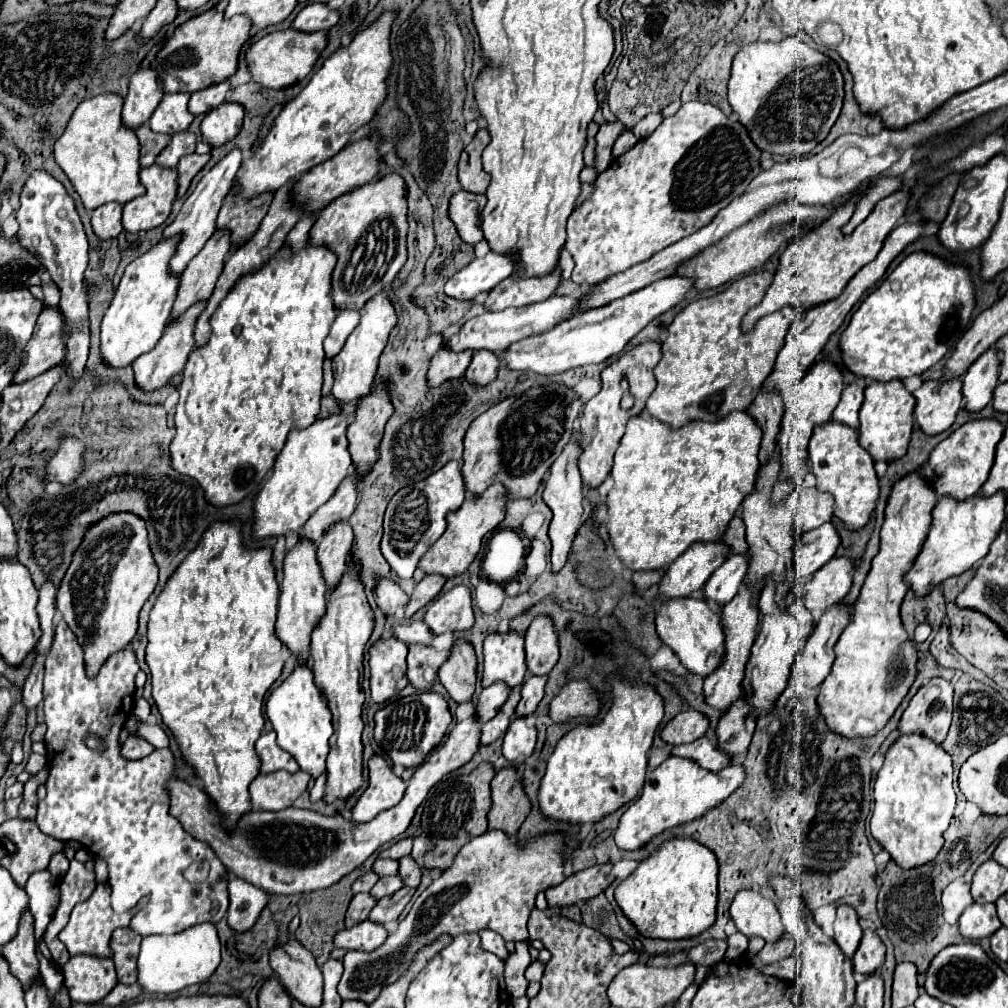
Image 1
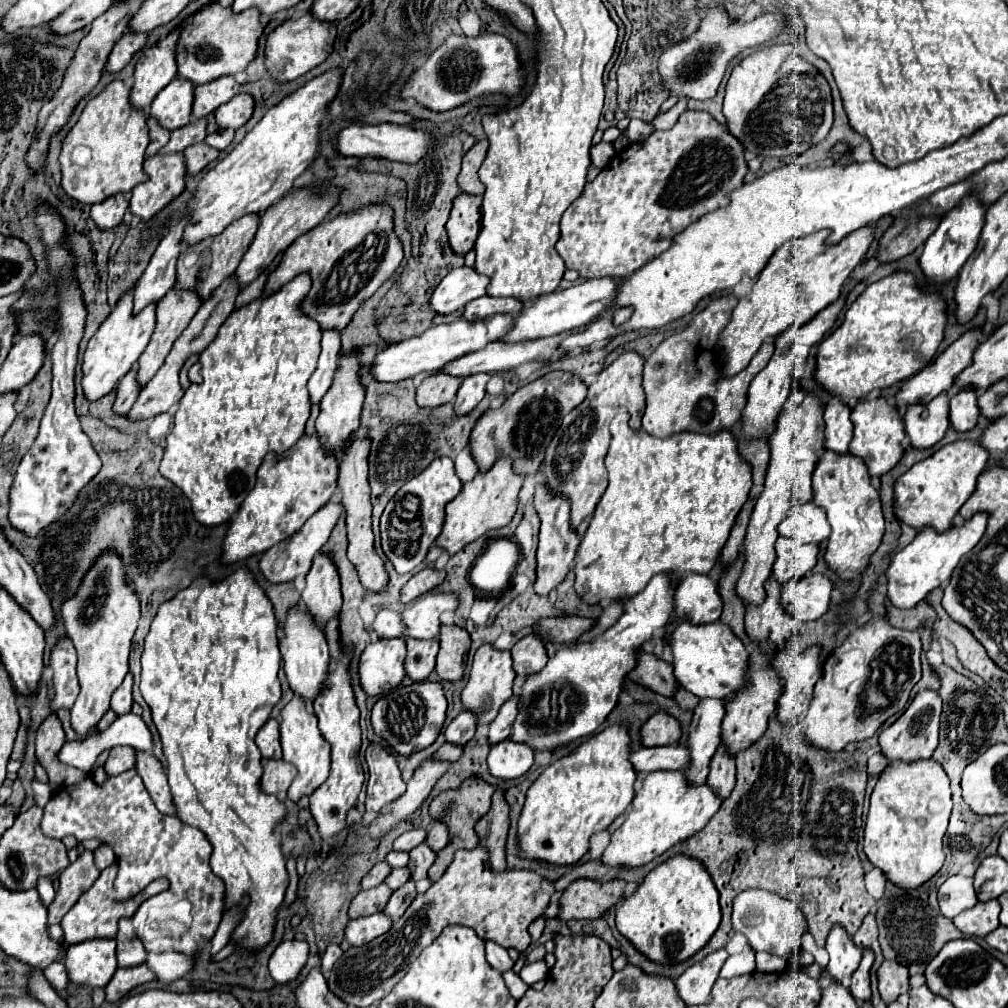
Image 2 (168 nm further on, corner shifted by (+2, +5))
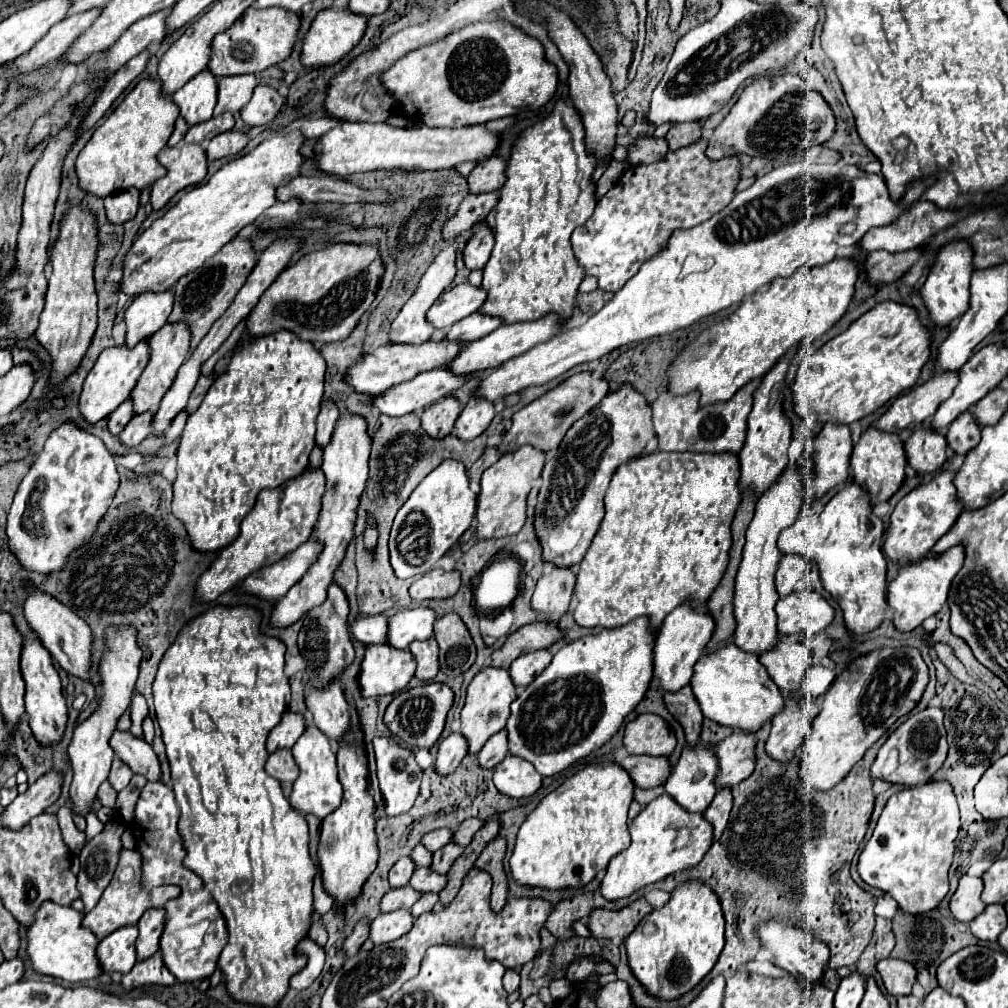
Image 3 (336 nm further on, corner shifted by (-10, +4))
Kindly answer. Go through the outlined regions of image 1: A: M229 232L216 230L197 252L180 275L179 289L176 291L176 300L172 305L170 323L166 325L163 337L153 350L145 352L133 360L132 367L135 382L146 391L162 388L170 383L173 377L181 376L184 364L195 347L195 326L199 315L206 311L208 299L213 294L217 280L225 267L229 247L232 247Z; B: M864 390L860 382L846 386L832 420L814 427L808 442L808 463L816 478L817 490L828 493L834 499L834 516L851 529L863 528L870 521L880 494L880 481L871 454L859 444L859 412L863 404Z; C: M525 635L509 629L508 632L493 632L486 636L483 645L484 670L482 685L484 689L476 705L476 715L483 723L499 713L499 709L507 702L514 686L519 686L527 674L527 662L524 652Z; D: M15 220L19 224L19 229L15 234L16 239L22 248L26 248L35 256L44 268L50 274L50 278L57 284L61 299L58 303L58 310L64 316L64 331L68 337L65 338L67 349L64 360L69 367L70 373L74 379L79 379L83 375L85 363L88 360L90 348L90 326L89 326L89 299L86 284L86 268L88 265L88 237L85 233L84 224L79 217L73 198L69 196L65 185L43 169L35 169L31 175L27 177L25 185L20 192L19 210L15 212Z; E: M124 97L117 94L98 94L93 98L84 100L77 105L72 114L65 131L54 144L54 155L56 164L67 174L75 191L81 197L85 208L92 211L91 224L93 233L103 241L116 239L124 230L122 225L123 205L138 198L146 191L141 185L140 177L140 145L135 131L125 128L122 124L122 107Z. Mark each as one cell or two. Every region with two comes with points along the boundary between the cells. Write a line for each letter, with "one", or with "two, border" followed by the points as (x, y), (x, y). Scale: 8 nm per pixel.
A: two, border (207, 300), (200, 299), (194, 302), (171, 322)
B: two, border (832, 420), (845, 423), (857, 429)
C: two, border (484, 687), (498, 681), (505, 682), (512, 687)
D: one
E: two, border (122, 205), (117, 201), (107, 201), (91, 210)

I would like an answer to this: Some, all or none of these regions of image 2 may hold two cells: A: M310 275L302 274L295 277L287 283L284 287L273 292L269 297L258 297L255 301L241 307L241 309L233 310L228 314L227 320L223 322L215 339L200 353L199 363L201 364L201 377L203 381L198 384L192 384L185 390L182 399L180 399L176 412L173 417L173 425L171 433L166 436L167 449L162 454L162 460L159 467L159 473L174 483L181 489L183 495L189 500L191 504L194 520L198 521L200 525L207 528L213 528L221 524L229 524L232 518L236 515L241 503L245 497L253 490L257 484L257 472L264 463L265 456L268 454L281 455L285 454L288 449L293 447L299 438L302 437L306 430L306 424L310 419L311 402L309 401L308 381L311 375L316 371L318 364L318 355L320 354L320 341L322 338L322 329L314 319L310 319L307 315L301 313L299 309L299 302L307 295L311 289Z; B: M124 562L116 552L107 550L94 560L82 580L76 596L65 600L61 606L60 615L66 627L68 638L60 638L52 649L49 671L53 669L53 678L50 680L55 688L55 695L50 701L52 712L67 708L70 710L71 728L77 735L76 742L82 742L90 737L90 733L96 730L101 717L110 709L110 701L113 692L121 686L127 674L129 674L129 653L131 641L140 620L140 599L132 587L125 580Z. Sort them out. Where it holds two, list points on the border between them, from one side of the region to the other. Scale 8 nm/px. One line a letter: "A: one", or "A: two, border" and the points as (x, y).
A: one
B: two, border (68, 637), (76, 655), (75, 672), (79, 686), (76, 699), (70, 706), (70, 709)

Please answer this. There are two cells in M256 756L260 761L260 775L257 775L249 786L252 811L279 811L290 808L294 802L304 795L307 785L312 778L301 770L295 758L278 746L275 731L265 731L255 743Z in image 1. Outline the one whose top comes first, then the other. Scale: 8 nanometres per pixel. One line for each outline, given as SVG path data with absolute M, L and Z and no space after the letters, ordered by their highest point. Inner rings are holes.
M275 731L263 732L254 748L260 761L260 775L272 774L278 770L294 774L301 770L295 758L278 746Z
M278 770L267 775L257 775L249 786L252 811L279 811L290 808L304 795L312 778L304 770L290 774Z

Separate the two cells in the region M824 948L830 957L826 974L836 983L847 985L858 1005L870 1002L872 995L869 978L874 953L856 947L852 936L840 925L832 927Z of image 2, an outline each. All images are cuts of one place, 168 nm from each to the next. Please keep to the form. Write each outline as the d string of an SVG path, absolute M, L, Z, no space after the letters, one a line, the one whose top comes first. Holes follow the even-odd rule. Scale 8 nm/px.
M840 925L832 927L824 948L830 957L826 974L836 983L847 985L862 959L862 949L855 946L852 936Z
M869 949L862 950L862 959L853 972L847 988L851 992L851 996L857 1001L858 1005L870 1002L872 999L870 986L870 969L873 966L874 953Z

